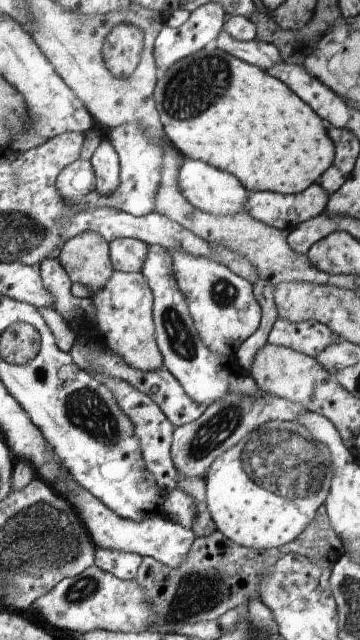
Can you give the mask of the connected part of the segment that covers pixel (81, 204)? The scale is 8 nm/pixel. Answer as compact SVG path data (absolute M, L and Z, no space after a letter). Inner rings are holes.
M121 125L115 129L109 129L106 134L107 140L112 143L113 148L120 157L120 183L117 188L108 195L102 195L97 190L86 194L81 200L66 200L66 212L72 217L81 211L94 208L113 207L140 217L154 210L155 195L160 183L160 170L167 140L163 143L149 141L143 130L138 125Z

